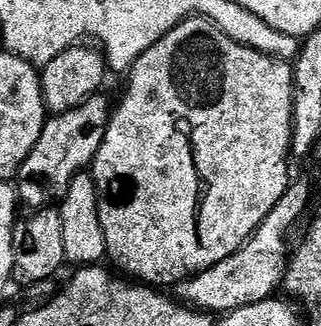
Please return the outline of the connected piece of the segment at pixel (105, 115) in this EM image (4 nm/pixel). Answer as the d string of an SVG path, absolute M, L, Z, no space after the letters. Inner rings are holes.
M102 93L94 94L80 107L51 116L47 120L40 139L36 141L31 154L21 164L21 169L16 178L16 192L25 208L28 206L32 211L42 211L55 206L58 202L61 202L61 199L67 193L67 189L75 175L87 170L93 164L96 152L99 151L100 144L104 141L104 135L107 134L107 123L110 121L112 112L111 101L109 102L103 95Z

